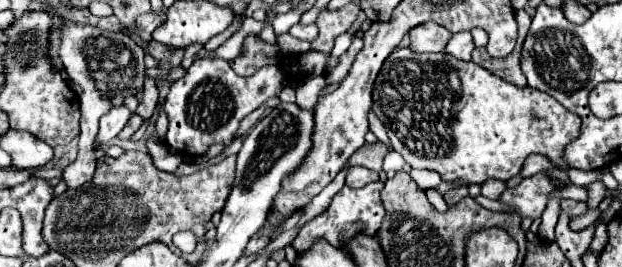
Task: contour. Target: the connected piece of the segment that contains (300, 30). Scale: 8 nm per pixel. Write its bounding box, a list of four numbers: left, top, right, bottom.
[289,25,317,41]

